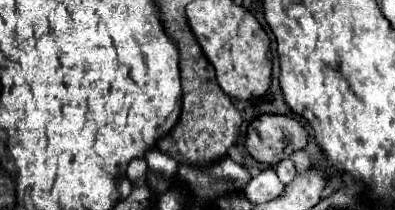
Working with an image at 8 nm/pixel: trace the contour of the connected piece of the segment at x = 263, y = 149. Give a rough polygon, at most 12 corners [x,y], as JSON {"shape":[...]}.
{"shape":[[292,116],[252,122],[246,148],[276,166],[304,150],[308,134]]}

